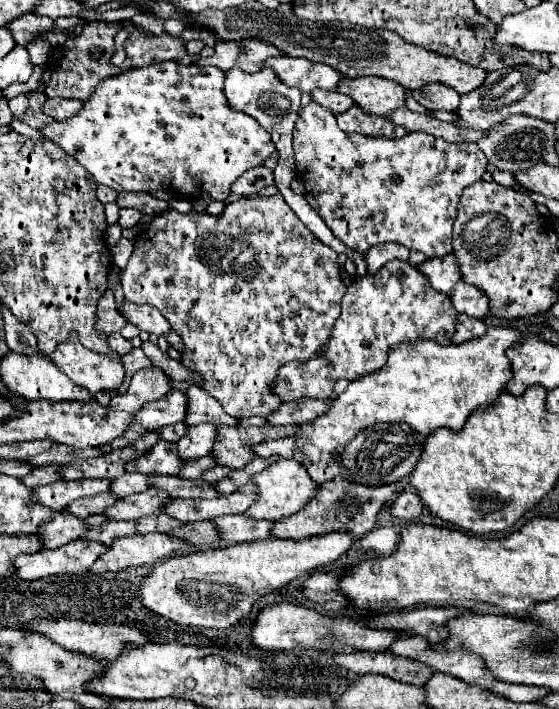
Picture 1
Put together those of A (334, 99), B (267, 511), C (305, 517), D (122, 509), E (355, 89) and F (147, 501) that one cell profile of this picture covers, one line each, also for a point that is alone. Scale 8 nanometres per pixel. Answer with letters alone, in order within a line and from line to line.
A
B
C
D F
E

